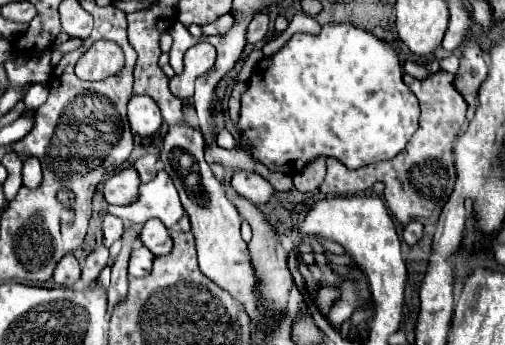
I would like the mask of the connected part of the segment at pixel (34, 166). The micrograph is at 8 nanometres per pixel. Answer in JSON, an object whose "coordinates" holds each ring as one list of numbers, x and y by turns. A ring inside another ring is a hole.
{"coordinates":[[28,156,24,160,24,170,22,170,22,184,26,188,38,188,42,182,42,168,40,160,36,156]]}

